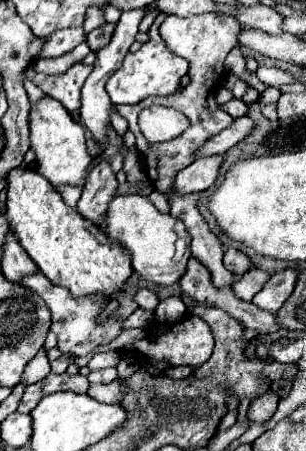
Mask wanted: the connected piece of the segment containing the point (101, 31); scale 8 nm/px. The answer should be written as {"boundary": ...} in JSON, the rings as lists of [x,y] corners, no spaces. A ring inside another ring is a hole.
{"boundary":[[[106,22],[106,24],[102,24],[100,28],[96,28],[96,30],[92,30],[92,32],[88,34],[86,44],[92,48],[92,52],[98,52],[100,48],[104,48],[104,46],[110,42],[110,38],[112,38],[112,34],[114,34],[114,28],[116,28],[116,24]]]}

